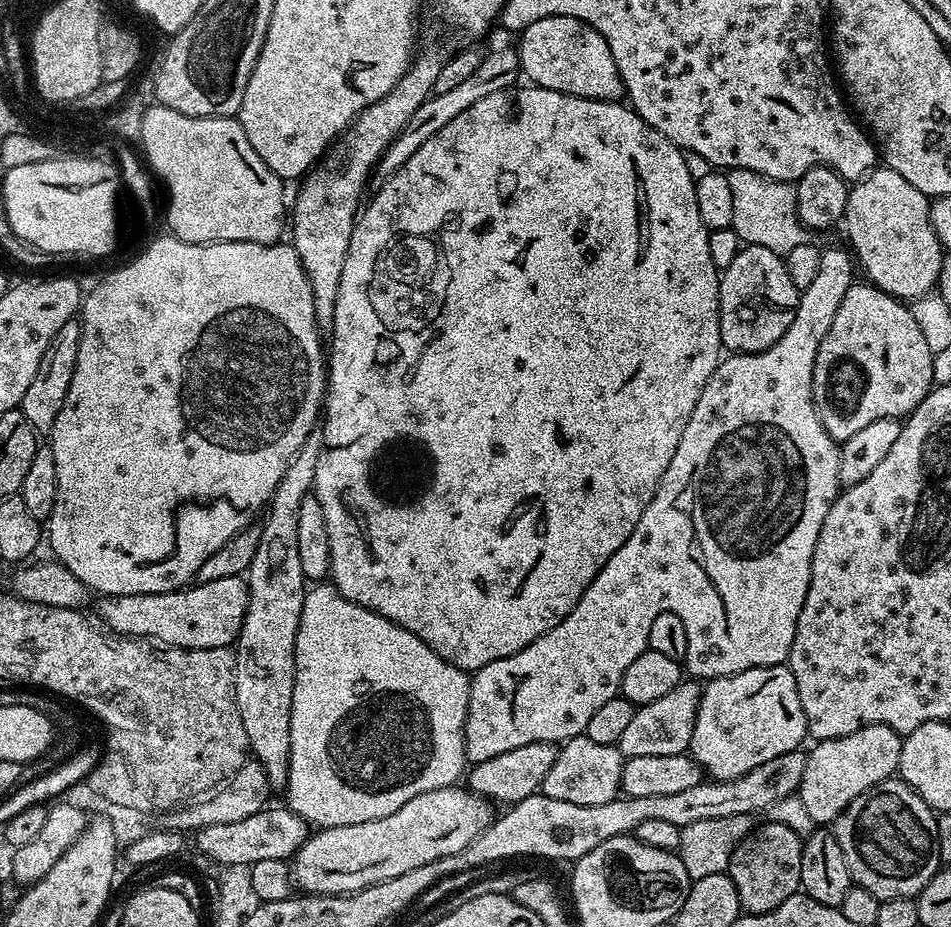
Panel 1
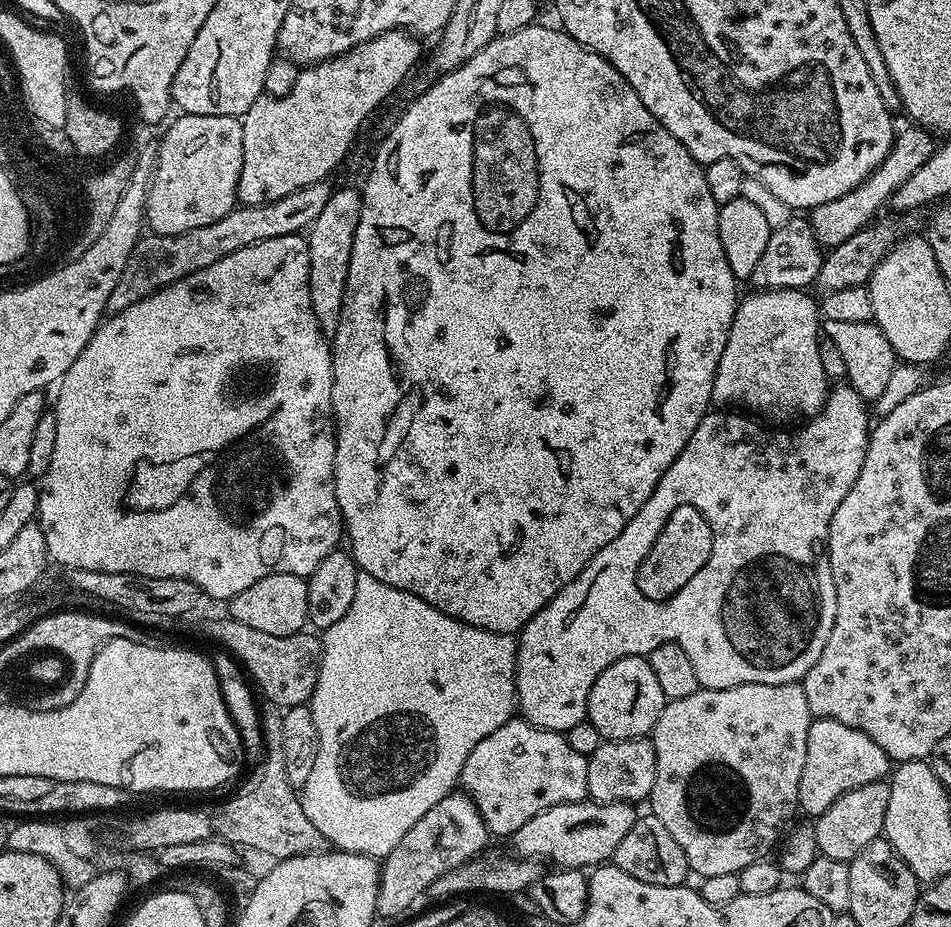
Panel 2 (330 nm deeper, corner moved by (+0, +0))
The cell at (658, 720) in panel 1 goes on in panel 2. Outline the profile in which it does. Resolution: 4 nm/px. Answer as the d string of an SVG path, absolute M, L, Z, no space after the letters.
M648 736L626 738L625 740L604 740L588 756L586 766L586 786L588 796L599 804L622 802L639 805L639 800L647 801L654 790L654 778L658 770L658 754Z

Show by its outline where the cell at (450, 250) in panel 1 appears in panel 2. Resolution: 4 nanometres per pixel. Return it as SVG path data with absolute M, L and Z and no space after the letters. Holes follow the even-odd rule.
M534 22L522 30L514 30L514 34L497 36L492 39L474 58L470 58L461 68L453 72L443 73L437 84L422 93L404 113L396 120L396 125L388 132L388 137L380 144L376 157L372 160L372 169L362 183L362 214L358 218L358 230L354 234L354 250L350 254L350 274L346 278L346 298L342 306L342 318L338 318L338 330L330 337L332 349L332 418L336 425L336 457L334 458L334 490L340 507L340 519L346 533L346 544L350 549L357 569L374 578L378 582L386 582L386 586L394 586L398 590L406 590L424 602L430 602L442 614L450 614L450 618L466 622L475 628L491 632L519 633L538 610L546 607L576 575L591 562L594 554L602 550L642 510L646 498L658 486L662 474L670 470L674 458L682 454L686 442L690 442L690 434L698 430L698 422L707 416L713 403L714 374L718 370L718 358L722 358L722 350L726 350L726 338L730 334L730 326L734 322L734 314L738 303L736 287L738 281L730 270L730 262L726 262L726 254L722 250L722 242L718 238L719 207L706 182L705 169L694 157L642 106L642 98L634 94L634 86L606 62L598 54L594 54L586 46L582 46L570 34L559 26L547 28L541 22ZM556 148L584 148L580 160L556 170L550 174L546 166L548 154L556 152Z

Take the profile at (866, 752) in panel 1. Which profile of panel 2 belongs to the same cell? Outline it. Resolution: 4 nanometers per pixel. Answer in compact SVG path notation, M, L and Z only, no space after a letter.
M884 780L866 782L854 790L846 790L824 813L815 817L818 834L818 850L826 858L850 861L870 846L870 842L881 839L886 822L886 806L890 806L890 790Z

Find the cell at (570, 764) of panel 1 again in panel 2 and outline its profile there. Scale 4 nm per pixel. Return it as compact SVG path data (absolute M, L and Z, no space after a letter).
M513 718L498 726L494 734L486 734L474 750L470 750L470 758L466 758L466 766L462 766L459 787L472 797L482 814L484 824L493 837L510 838L534 814L542 814L542 810L550 810L550 806L578 802L588 796L586 786L586 766L588 757L578 754L574 746L570 746L567 735L563 732L551 732L545 728L535 728L529 720Z

